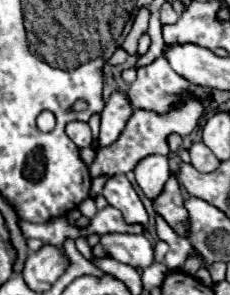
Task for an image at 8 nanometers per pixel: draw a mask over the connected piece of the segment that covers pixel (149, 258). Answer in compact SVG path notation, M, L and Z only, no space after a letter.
M105 234L101 236L105 252L133 268L147 268L155 262L155 250L147 236L137 234Z

